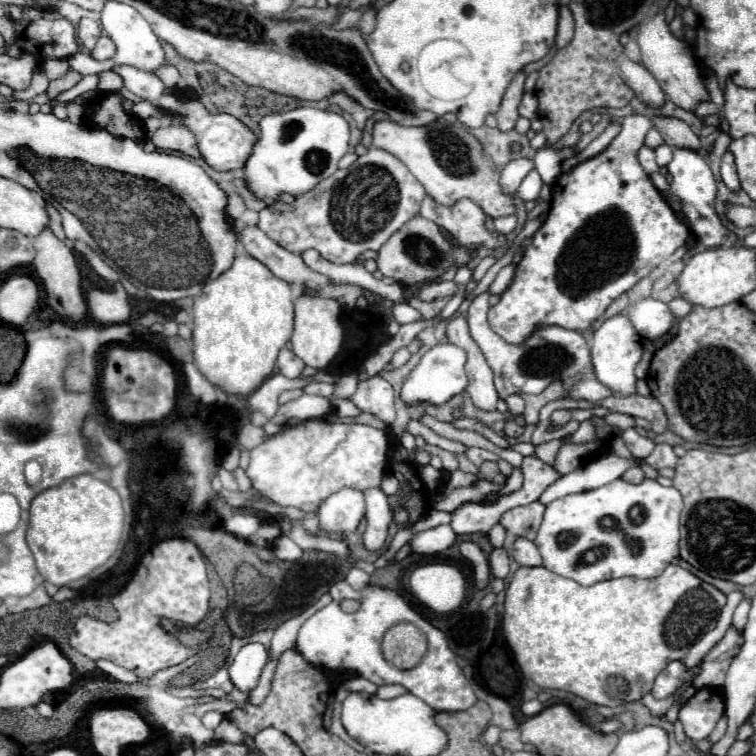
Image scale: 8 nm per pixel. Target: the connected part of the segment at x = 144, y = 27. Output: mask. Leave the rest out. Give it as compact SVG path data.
M106 2L102 10L102 28L104 32L112 38L116 44L116 56L110 60L110 64L128 64L134 68L140 68L144 72L156 72L166 64L166 54L160 46L160 40L152 32L150 24L142 18L142 14L128 4L118 4L118 2Z

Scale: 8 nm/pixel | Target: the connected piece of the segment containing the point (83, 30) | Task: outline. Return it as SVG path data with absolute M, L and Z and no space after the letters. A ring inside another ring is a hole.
M82 18L80 24L78 24L78 38L82 42L82 46L86 46L88 50L92 50L100 38L102 30L100 30L100 24L90 20L90 18Z

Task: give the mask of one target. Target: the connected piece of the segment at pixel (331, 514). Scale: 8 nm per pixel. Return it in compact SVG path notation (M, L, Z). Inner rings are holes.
M342 488L330 496L318 510L320 530L326 534L334 532L356 532L364 516L364 496L352 488Z

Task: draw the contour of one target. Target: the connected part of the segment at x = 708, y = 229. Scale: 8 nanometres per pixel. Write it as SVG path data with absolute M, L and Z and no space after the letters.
M676 148L674 158L668 164L668 174L670 174L672 180L670 180L668 190L662 192L662 196L664 196L664 200L668 204L672 204L672 198L680 200L682 214L690 222L690 230L696 234L700 244L704 244L706 248L716 248L716 246L724 246L724 244L730 244L730 246L740 244L738 236L722 224L722 218L718 216L718 212L714 208L718 188L716 188L716 180L714 180L712 172L710 172L710 166L708 166L706 158L698 156L698 152Z

